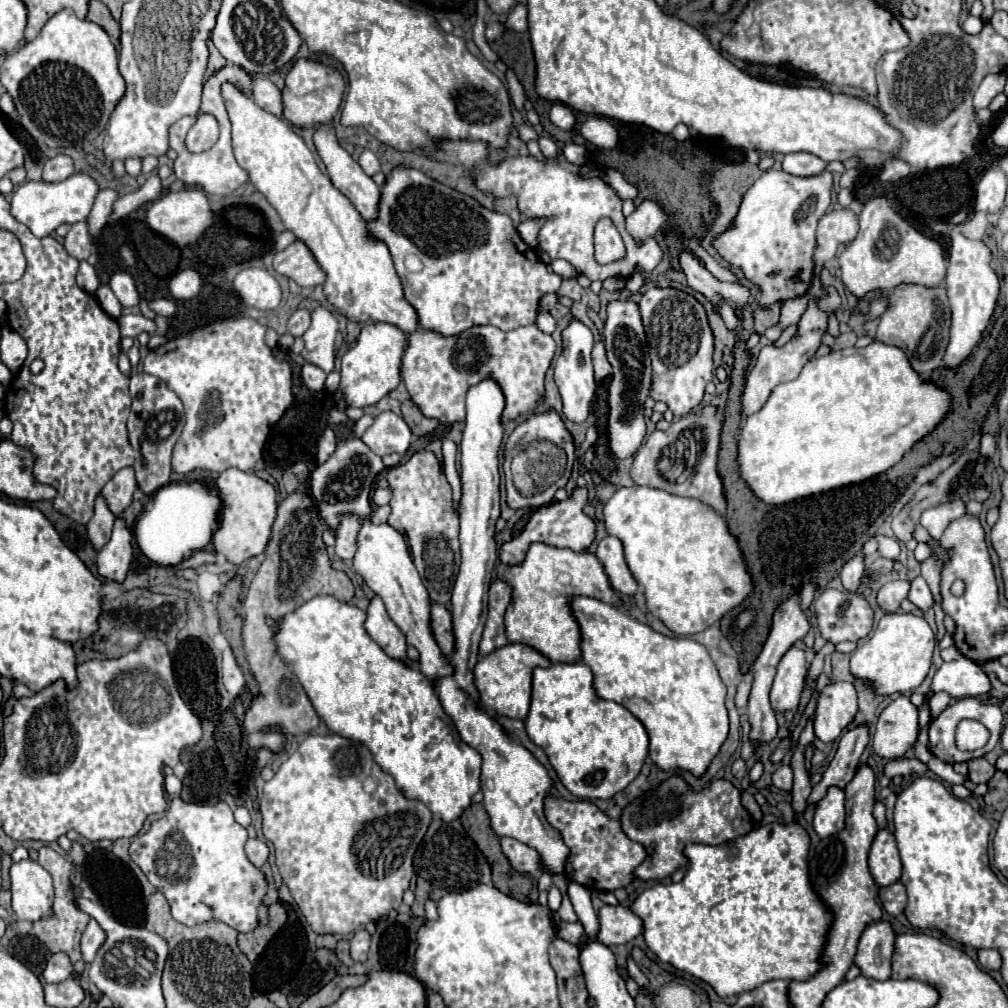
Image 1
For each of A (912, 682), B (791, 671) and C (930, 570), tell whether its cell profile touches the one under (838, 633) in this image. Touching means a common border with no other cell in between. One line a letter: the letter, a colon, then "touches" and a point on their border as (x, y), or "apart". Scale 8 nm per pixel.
A: touches (866, 637)
B: apart
C: apart

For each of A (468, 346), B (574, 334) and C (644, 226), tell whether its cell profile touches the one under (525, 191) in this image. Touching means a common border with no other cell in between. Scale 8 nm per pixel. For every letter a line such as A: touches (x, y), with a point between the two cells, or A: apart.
A: apart
B: apart
C: touches (632, 235)

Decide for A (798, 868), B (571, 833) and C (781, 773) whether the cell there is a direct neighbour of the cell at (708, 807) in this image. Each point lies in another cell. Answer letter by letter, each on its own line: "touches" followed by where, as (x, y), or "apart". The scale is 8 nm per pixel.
A: touches (709, 844)
B: touches (637, 843)
C: apart

